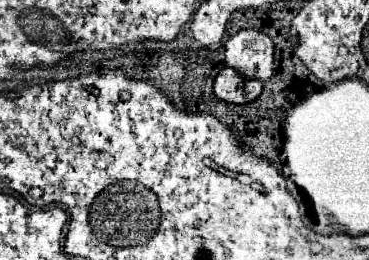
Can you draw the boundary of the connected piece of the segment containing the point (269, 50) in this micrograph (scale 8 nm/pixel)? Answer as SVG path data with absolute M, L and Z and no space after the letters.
M240 29L236 35L232 35L226 41L226 65L238 69L242 75L266 81L274 73L274 51L276 45L270 39L270 35L262 29Z

